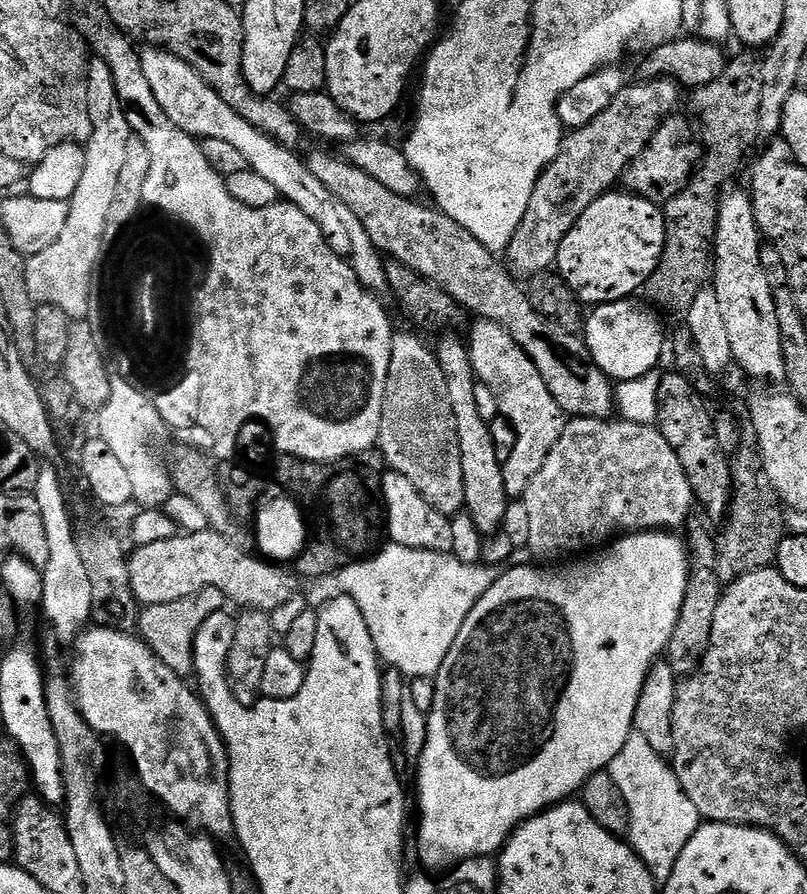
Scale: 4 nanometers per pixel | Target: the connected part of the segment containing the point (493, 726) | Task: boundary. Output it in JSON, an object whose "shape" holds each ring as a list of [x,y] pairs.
{"shape":[[[668,530],[633,532],[613,539],[603,550],[597,551],[593,560],[580,558],[569,568],[551,572],[551,567],[512,566],[509,572],[497,575],[490,590],[470,610],[446,662],[442,662],[434,679],[436,693],[432,711],[427,713],[428,737],[424,753],[420,756],[420,856],[430,867],[442,864],[455,865],[472,857],[491,857],[499,853],[507,844],[513,832],[534,816],[539,816],[545,808],[553,804],[563,804],[583,789],[585,782],[596,772],[603,772],[626,744],[626,738],[634,730],[634,710],[638,706],[638,694],[646,682],[646,674],[652,665],[665,655],[678,614],[682,610],[682,598],[686,598],[690,561],[683,539]]]}

